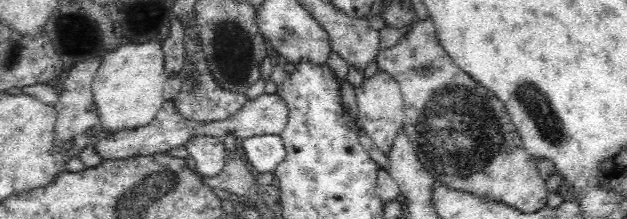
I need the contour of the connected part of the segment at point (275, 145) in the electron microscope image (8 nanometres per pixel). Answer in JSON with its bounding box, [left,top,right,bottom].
[241,135,287,174]

